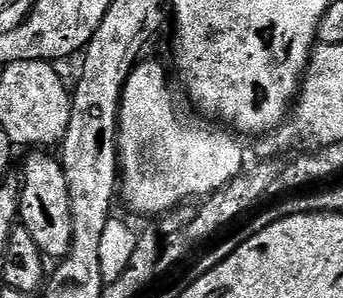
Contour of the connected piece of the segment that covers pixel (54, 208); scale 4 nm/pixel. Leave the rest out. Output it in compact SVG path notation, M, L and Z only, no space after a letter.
M35 155L31 160L28 161L27 164L23 167L23 183L20 182L18 184L19 189L19 218L18 222L23 223L23 231L22 234L26 236L26 238L31 239L33 245L39 250L48 260L58 261L63 258L64 255L67 254L68 245L71 243L71 214L69 213L69 201L67 200L67 188L63 185L63 177L60 171L60 168L57 166L56 160L54 158L51 159L47 155Z

